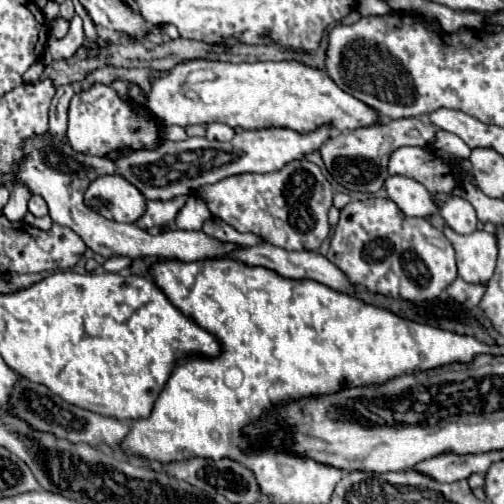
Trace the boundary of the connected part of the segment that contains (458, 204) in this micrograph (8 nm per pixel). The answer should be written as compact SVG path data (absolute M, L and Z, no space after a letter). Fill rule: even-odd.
M455 196L447 202L443 202L439 206L439 214L445 218L445 222L457 232L457 234L469 234L469 232L475 232L475 226L477 226L477 216L475 216L475 210L473 206Z

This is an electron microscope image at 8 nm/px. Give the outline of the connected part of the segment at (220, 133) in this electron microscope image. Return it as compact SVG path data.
M209 124L207 126L207 138L209 140L225 142L225 140L231 140L233 136L235 136L235 130L229 128L227 124Z

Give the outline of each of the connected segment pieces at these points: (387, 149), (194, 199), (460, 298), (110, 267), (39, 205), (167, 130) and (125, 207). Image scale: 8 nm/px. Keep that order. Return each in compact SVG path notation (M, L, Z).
M401 118L401 120L389 120L389 122L377 124L377 126L369 126L369 128L333 132L329 136L329 140L319 148L319 154L321 154L329 174L343 188L375 194L389 178L387 162L389 162L389 156L393 154L393 150L397 150L401 146L425 148L433 140L433 136L435 136L433 124L425 124L419 118Z
M189 196L185 206L179 210L175 218L175 226L179 230L201 230L201 226L211 218L207 204L199 196Z
M455 278L455 282L447 288L449 298L457 300L459 304L463 304L465 308L473 308L481 302L481 296L485 292L485 284L469 284L463 278Z
M113 256L104 264L103 269L107 272L118 273L127 269L131 265L132 259L124 256Z
M31 196L29 200L29 212L35 216L45 216L47 214L47 204L41 200L41 196Z
M165 126L161 130L161 138L163 140L185 140L187 134L185 134L185 128L181 126Z
M103 176L85 192L85 204L109 220L133 224L145 212L147 200L125 178Z

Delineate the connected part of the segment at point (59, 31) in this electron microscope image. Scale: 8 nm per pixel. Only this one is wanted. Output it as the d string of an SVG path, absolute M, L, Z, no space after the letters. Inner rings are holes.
M55 18L49 28L51 28L53 38L63 38L67 34L67 30L69 30L69 22L65 22L63 18Z

